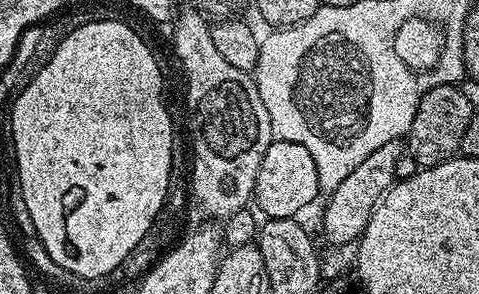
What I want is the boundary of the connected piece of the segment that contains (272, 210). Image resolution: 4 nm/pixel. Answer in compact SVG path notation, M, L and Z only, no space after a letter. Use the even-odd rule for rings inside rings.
M273 139L272 144L262 154L262 166L258 166L256 175L256 191L254 204L268 218L296 218L303 208L308 208L321 195L318 182L318 166L314 166L314 158L310 158L310 150L306 146L298 146L298 142L286 142Z

